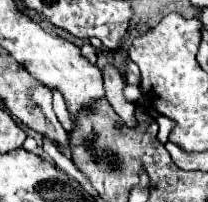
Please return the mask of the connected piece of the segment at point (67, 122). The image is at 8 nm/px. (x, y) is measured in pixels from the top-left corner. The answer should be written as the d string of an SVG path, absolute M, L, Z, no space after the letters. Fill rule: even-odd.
M53 92L53 112L55 112L57 120L63 124L63 128L67 132L71 132L71 128L73 128L71 118L69 118L69 112L65 108L65 100L63 100L63 96L59 96L59 92Z

